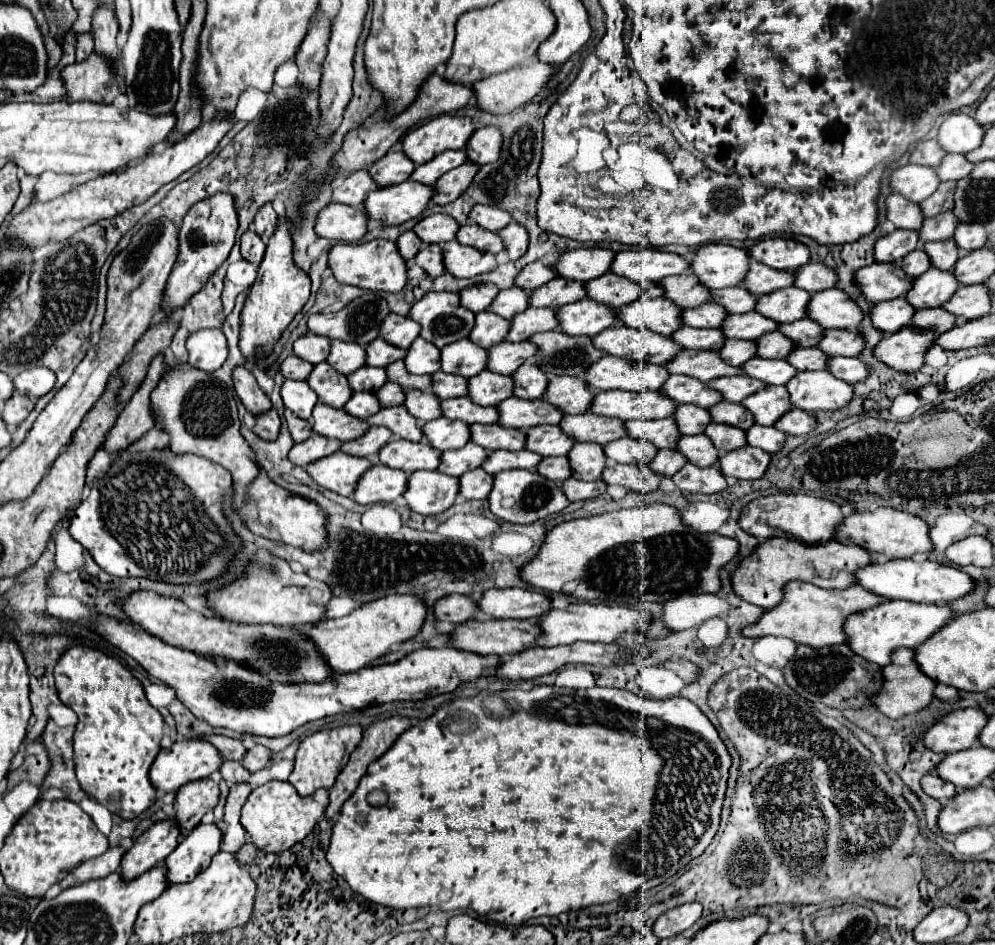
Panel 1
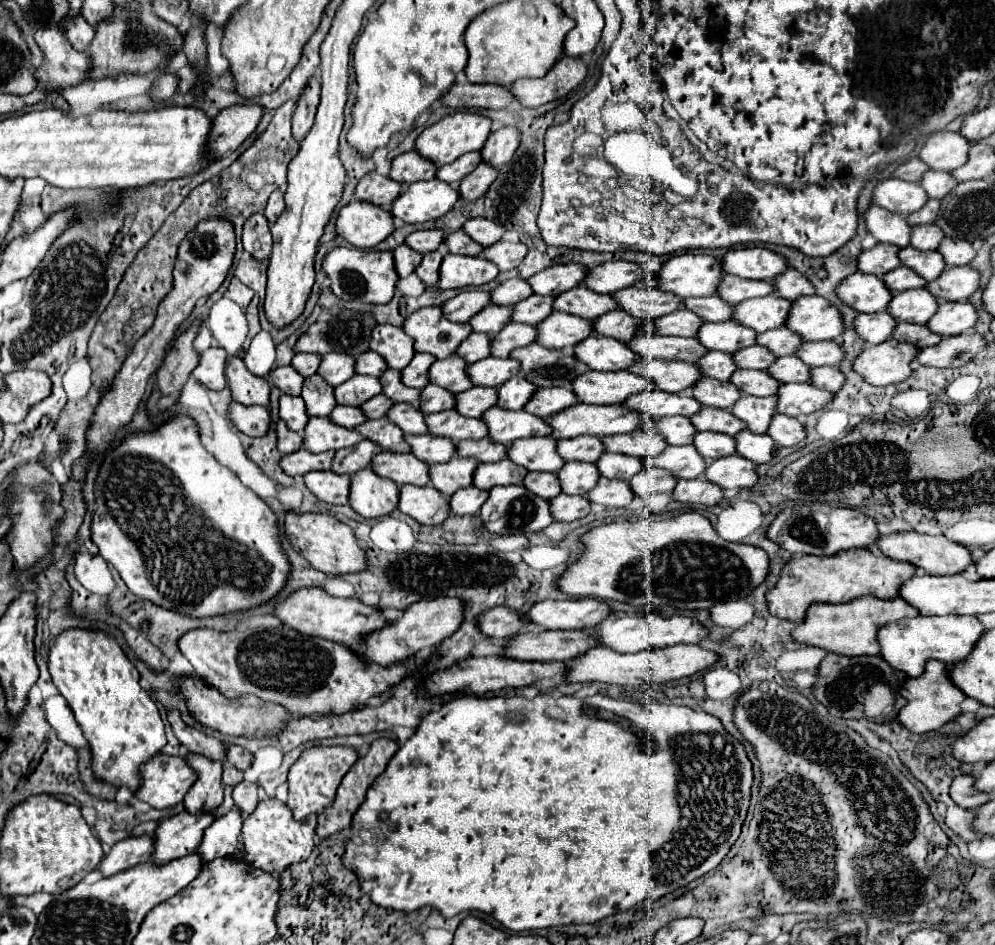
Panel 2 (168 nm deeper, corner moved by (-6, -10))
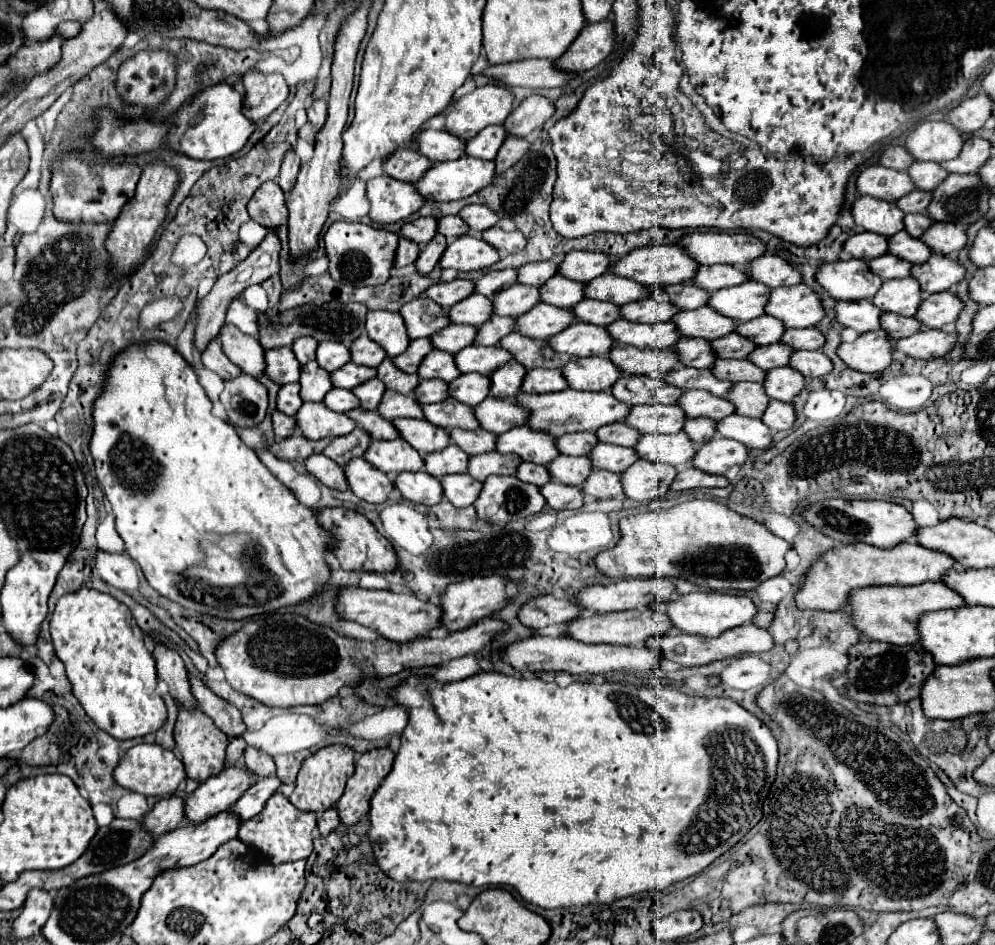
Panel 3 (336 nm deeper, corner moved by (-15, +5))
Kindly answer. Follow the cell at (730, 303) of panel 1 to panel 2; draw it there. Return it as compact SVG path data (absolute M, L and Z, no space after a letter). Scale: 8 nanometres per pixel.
M719 296L687 298L685 308L695 312L697 316L701 316L707 322L725 322L725 320L731 320L731 314L733 314L733 306Z

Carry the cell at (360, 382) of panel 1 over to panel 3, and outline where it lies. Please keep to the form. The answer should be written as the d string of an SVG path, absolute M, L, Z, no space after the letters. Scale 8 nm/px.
M346 363L344 367L330 373L330 383L332 383L332 387L354 389L356 385L360 385L372 377L376 377L376 369L364 369L362 365Z

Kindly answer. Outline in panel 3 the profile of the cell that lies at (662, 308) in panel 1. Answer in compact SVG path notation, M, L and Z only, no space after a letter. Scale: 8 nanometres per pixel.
M582 299L570 311L576 317L576 321L592 323L592 325L602 325L602 327L612 323L612 321L616 321L616 319L620 319L618 307L614 303L608 303L608 301Z

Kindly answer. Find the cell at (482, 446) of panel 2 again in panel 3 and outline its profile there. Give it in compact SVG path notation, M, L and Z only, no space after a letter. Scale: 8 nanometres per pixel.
M450 429L450 439L456 443L464 453L468 455L480 455L494 451L496 447L496 435L476 429L476 431L466 431L466 429Z

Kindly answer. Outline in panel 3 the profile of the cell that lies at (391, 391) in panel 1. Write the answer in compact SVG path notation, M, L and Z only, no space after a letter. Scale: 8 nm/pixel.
M372 377L372 381L366 381L366 383L358 385L356 389L352 389L352 393L360 399L360 407L366 411L374 411L378 407L384 391L386 391L384 383L376 377Z

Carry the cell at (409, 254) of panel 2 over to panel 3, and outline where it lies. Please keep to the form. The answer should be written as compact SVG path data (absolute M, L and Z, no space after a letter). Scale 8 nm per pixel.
M400 239L398 243L398 249L396 249L396 259L394 259L394 267L406 267L406 265L412 265L418 257L420 249L416 243L408 241L408 239Z

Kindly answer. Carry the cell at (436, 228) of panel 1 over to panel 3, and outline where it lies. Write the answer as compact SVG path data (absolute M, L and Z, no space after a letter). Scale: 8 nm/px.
M418 217L416 221L404 223L400 229L400 237L408 237L410 241L424 247L436 235L436 219L434 217Z

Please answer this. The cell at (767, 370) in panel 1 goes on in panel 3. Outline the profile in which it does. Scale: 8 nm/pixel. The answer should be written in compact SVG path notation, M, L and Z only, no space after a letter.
M716 359L712 365L712 373L718 379L726 379L730 383L736 381L764 381L764 371L750 361L740 359Z

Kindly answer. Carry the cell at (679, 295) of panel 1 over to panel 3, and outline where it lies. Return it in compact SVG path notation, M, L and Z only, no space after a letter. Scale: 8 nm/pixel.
M604 273L602 277L592 279L584 287L584 297L610 301L614 305L624 305L626 301L638 301L638 299L648 297L648 287L636 285L636 281L628 281L626 277Z

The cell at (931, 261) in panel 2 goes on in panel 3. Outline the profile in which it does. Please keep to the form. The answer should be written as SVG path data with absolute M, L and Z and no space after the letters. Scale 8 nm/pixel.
M900 231L888 237L888 253L910 263L920 263L928 259L932 251L926 245L922 245L920 239L908 237L904 231Z

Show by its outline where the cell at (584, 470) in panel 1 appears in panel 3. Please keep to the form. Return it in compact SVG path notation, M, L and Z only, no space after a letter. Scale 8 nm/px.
M558 455L550 465L548 465L548 473L552 481L564 483L564 485L580 485L580 481L584 481L584 477L588 477L588 473L592 471L588 457L564 457Z

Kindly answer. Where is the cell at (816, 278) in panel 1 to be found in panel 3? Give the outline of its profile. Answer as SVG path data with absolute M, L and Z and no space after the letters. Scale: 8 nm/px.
M768 253L750 261L746 265L746 273L752 281L758 281L766 287L800 283L800 273L796 273L796 269L792 269L786 261L780 261L780 257L772 257Z

